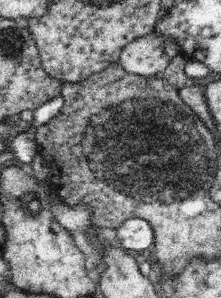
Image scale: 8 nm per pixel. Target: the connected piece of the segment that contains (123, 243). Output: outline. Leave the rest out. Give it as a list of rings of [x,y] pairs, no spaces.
[[[129,218],[117,227],[119,246],[124,250],[137,250],[144,255],[148,248],[155,244],[152,225],[143,218]]]

